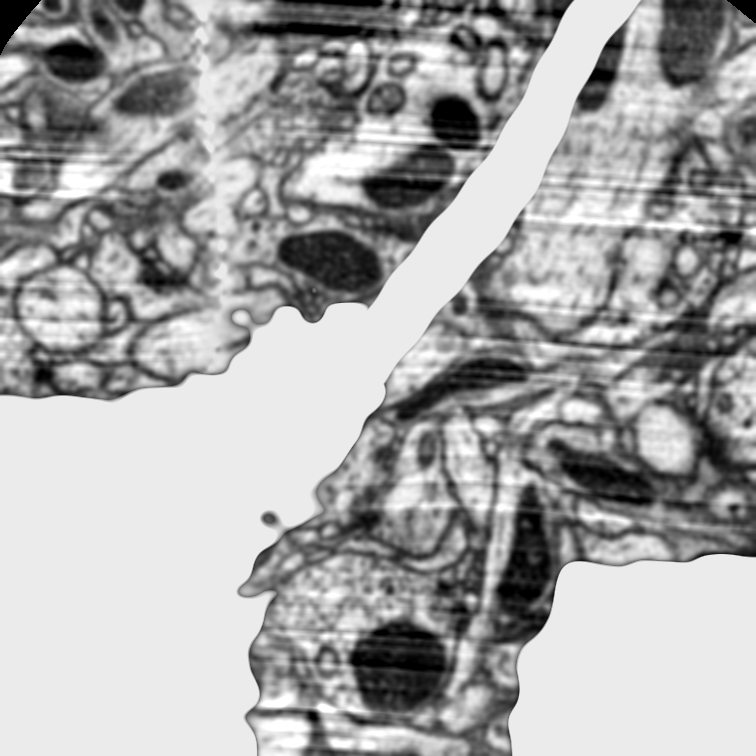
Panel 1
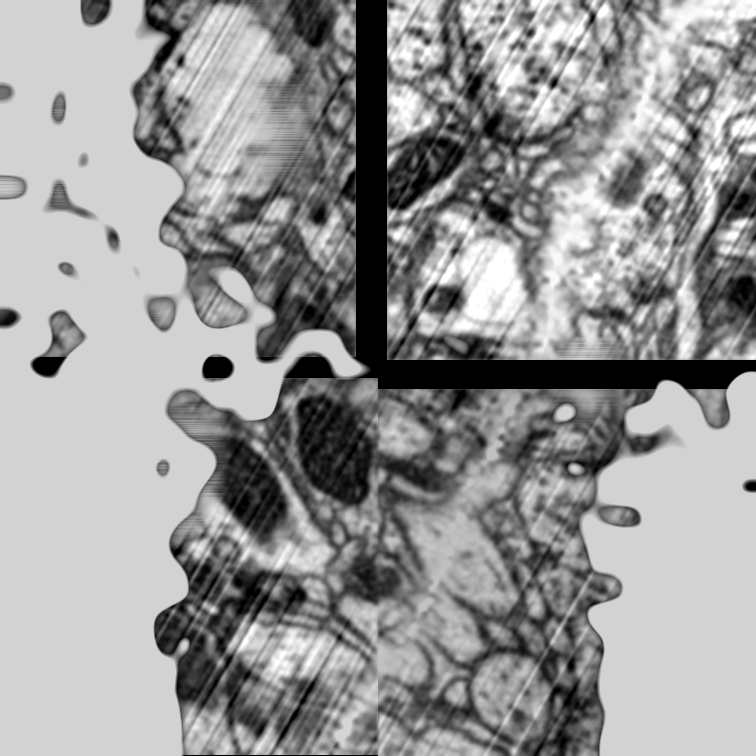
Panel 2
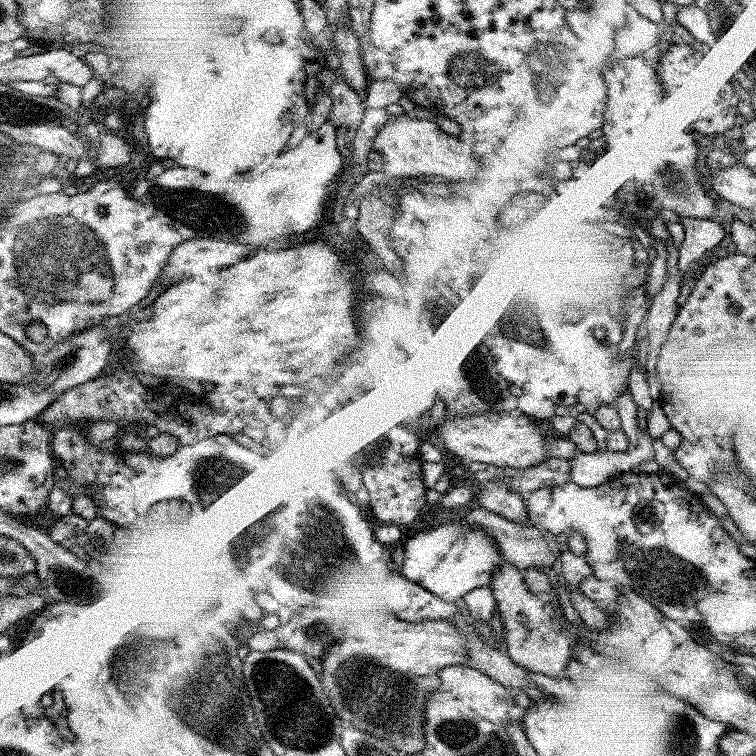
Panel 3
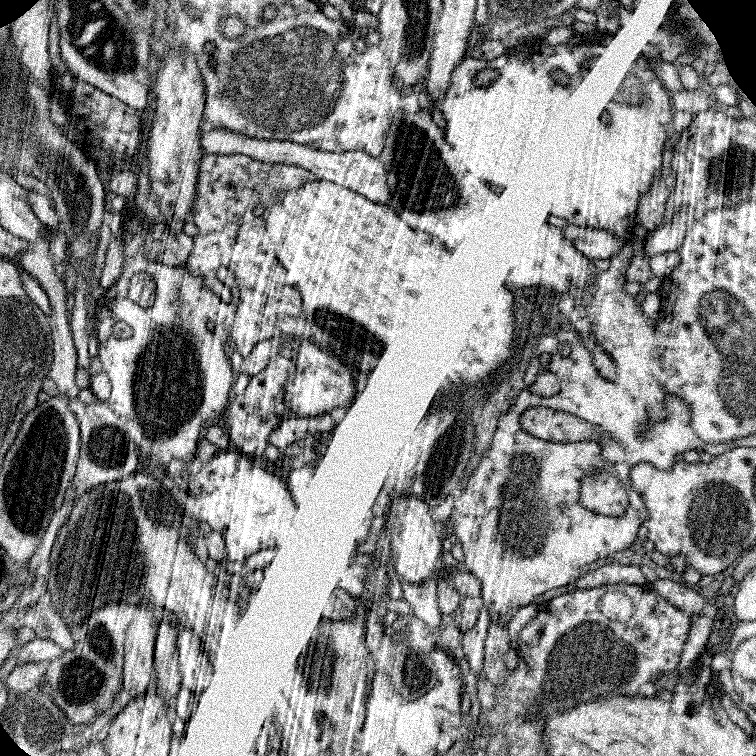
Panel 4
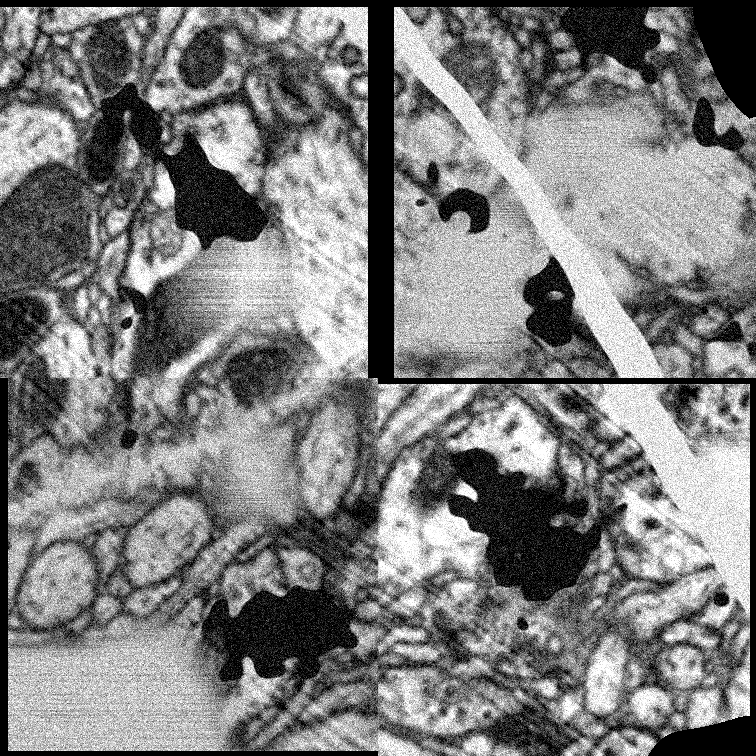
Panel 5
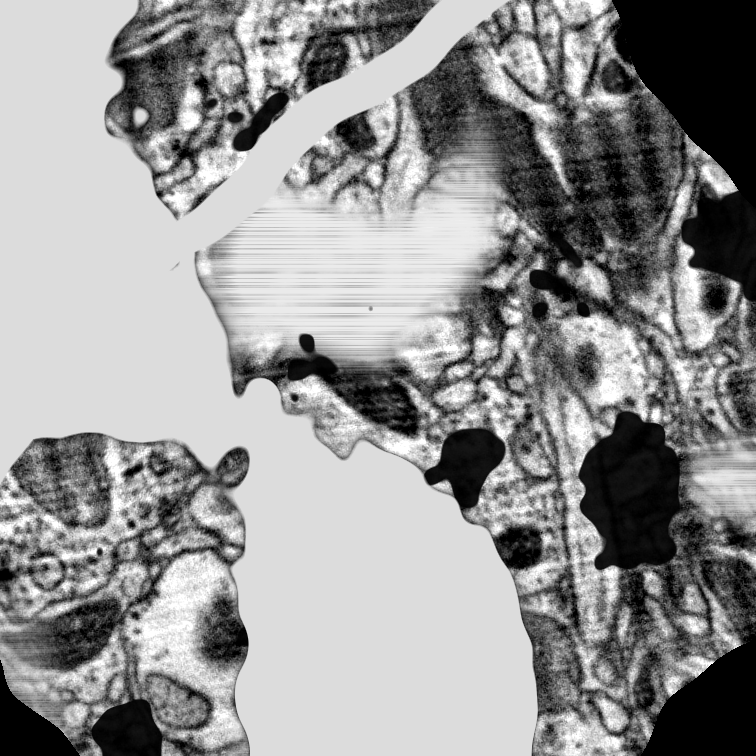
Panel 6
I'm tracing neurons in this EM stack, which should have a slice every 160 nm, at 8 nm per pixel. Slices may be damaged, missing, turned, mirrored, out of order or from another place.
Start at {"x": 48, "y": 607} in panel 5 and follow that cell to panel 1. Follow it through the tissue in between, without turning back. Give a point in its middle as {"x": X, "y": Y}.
{"x": 62, "y": 309}

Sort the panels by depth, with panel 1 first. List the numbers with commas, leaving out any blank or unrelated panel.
1, 2, 5, 3, 4, 6

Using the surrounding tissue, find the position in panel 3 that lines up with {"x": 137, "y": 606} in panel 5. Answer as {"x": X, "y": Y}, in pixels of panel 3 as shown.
{"x": 579, "y": 637}

